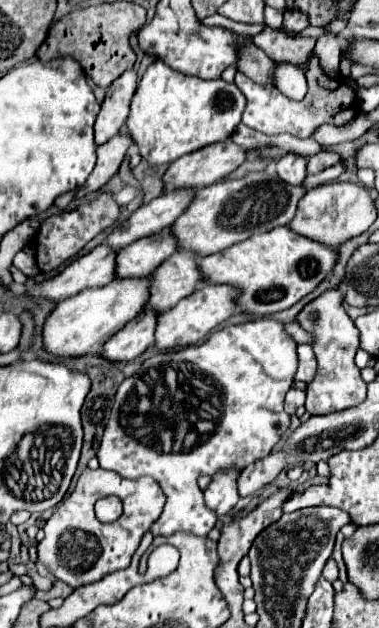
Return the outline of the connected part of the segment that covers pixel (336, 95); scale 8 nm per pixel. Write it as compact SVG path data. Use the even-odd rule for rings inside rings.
M312 53L306 61L306 79L308 79L306 97L302 101L292 101L284 93L280 93L276 89L276 85L258 85L258 83L250 81L244 73L238 71L234 77L234 83L248 99L242 115L242 122L264 135L290 133L294 137L306 139L306 137L312 137L314 131L324 123L342 127L342 125L350 123L360 113L360 103L356 99L354 89L348 87L346 79L340 73L336 73L334 77L330 73L326 73L322 69L316 53ZM328 87L338 87L338 89L328 89Z

